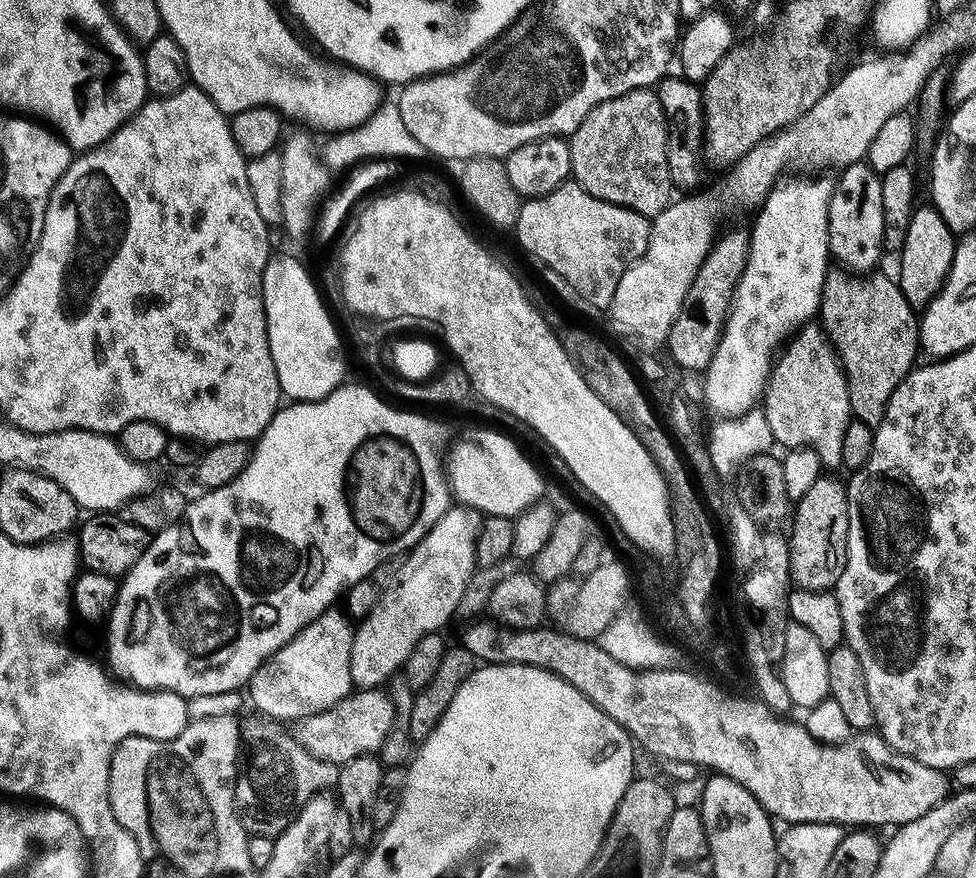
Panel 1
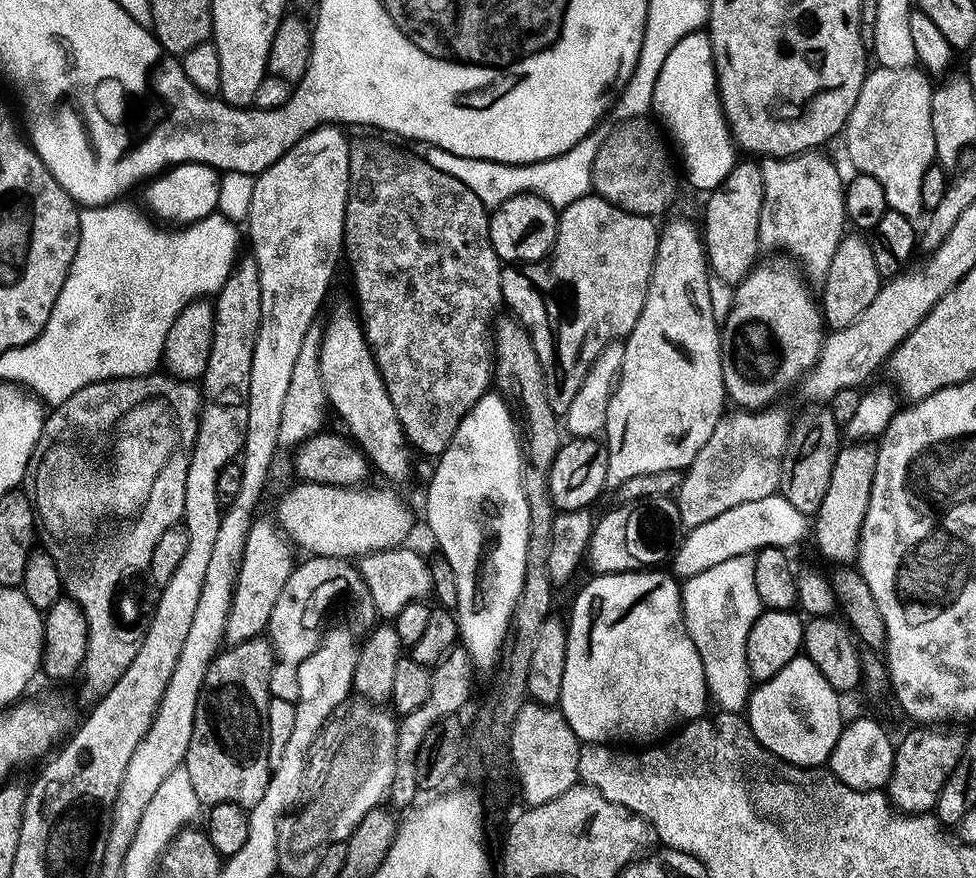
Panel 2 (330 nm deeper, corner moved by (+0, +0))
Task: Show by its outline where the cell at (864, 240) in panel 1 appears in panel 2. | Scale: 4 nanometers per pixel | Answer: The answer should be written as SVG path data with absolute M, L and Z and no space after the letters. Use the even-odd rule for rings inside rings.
M846 234L840 239L838 250L834 250L834 262L830 262L830 270L822 285L824 293L819 293L818 296L825 325L832 330L844 328L854 322L858 314L866 306L870 306L882 285L878 266L874 266L872 245L865 237L863 240L860 236L863 235Z

